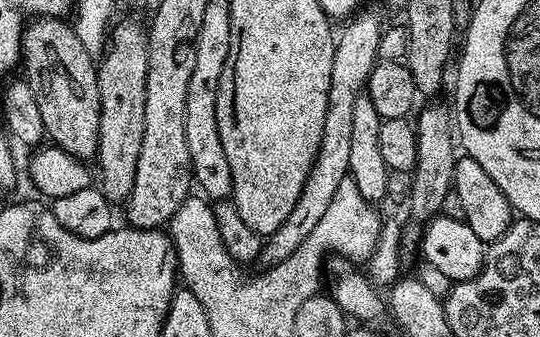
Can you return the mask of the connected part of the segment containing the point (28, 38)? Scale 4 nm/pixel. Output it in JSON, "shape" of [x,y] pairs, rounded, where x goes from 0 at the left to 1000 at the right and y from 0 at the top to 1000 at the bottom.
{"shape":[[[65,50],[41,83],[39,208],[67,288],[81,356],[85,412],[119,454],[167,478],[181,454],[185,395],[185,264],[178,175],[163,163],[154,125],[120,53]]]}

